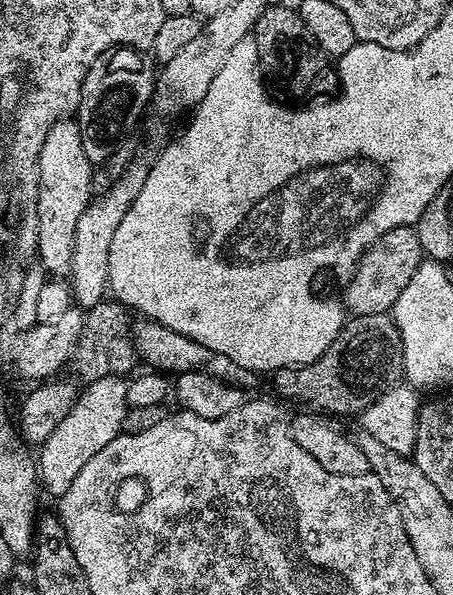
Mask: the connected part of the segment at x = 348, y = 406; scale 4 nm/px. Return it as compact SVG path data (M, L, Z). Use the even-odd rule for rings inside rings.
M377 313L376 315L364 315L363 317L351 316L345 322L336 335L332 347L307 365L296 365L289 369L279 369L273 374L274 389L279 393L277 396L283 402L286 401L307 401L311 410L322 415L334 415L339 413L346 417L349 413L360 415L370 404L386 392L391 385L399 384L403 380L404 370L402 367L402 336L396 327L393 316L390 313Z

